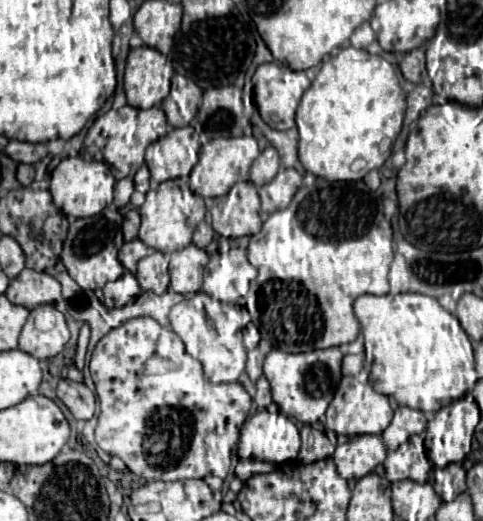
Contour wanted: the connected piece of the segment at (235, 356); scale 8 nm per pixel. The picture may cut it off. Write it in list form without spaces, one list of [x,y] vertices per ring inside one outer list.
[[[204,290],[192,294],[190,298],[182,300],[176,304],[170,312],[170,324],[172,330],[182,338],[186,352],[200,360],[204,366],[204,376],[210,382],[236,382],[238,376],[244,372],[246,364],[246,348],[242,344],[242,332],[244,331],[243,323],[254,323],[260,325],[258,312],[256,312],[256,322],[252,314],[246,308],[246,296],[248,292],[238,298],[236,302],[218,302],[216,298],[210,298],[204,294]]]

